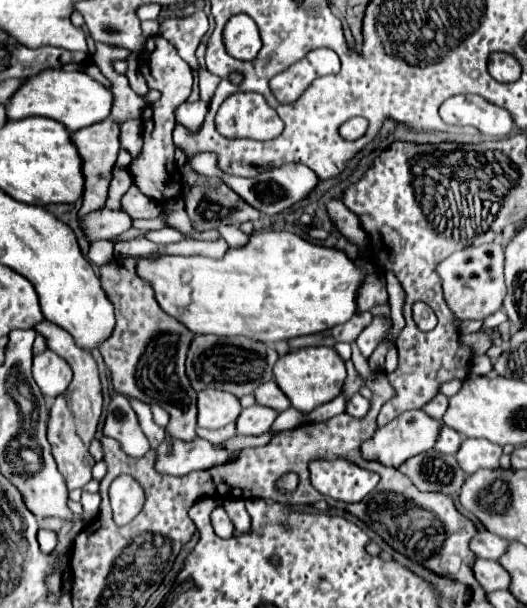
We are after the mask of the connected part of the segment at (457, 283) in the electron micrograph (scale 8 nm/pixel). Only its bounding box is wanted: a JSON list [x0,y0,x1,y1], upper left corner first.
[438,244,504,320]

